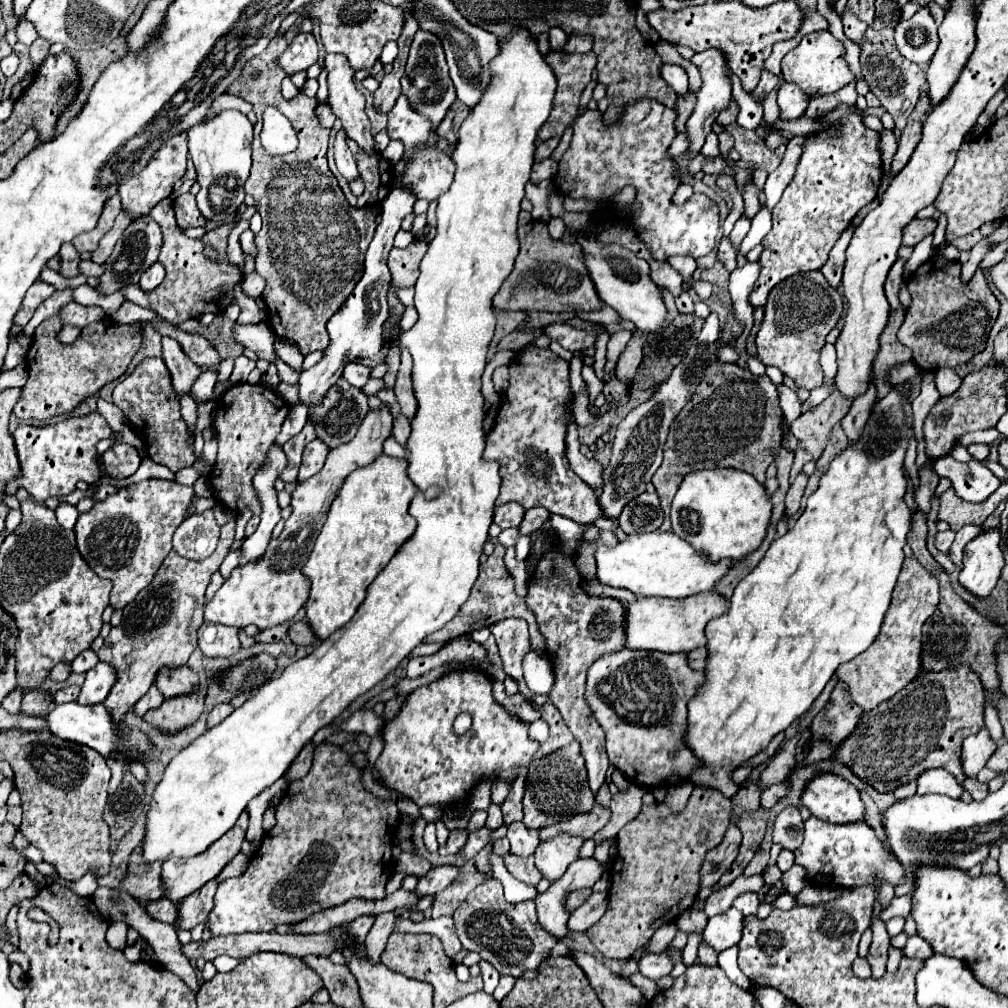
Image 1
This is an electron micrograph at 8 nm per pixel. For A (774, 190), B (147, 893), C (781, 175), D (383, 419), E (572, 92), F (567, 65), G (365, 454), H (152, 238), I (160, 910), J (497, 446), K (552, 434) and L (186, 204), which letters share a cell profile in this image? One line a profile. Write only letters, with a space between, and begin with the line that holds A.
A C
B
D G
E F
H
I
J K
L

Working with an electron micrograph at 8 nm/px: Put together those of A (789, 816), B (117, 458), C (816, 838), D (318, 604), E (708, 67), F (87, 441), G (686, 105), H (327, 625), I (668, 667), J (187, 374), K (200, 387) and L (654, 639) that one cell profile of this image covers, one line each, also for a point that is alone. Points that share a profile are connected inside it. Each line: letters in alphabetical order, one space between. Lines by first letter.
A
B
C
D H
E
F
G
I
J
K
L

